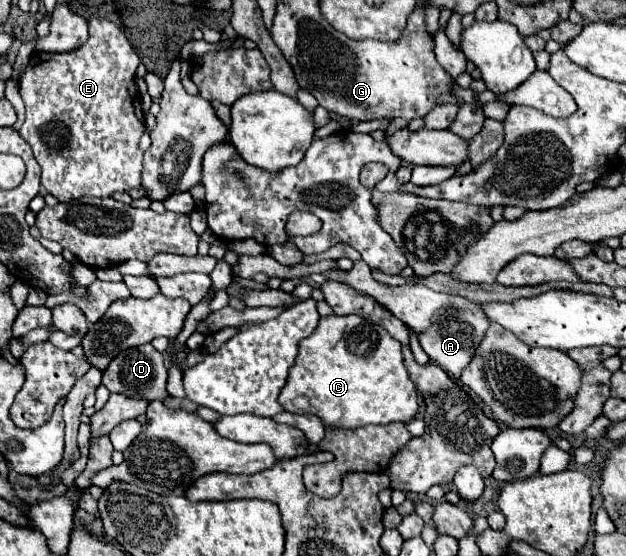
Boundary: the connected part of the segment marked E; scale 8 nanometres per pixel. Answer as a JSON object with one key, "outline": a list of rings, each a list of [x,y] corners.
{"outline":[[[89,17],[87,19],[89,25],[89,39],[85,41],[85,45],[81,45],[75,51],[69,53],[33,53],[23,75],[19,77],[19,93],[25,101],[25,123],[19,129],[19,135],[31,145],[33,155],[37,159],[37,163],[41,165],[41,185],[53,195],[57,197],[61,203],[63,201],[73,201],[73,199],[81,199],[85,195],[89,197],[111,197],[115,193],[129,193],[135,187],[141,187],[141,175],[143,175],[143,151],[139,149],[139,139],[145,131],[145,117],[141,111],[141,97],[139,97],[139,89],[135,85],[135,71],[139,67],[139,57],[133,51],[131,43],[127,41],[125,33],[121,31],[121,27],[117,27],[115,23],[101,19],[101,17]]]}

